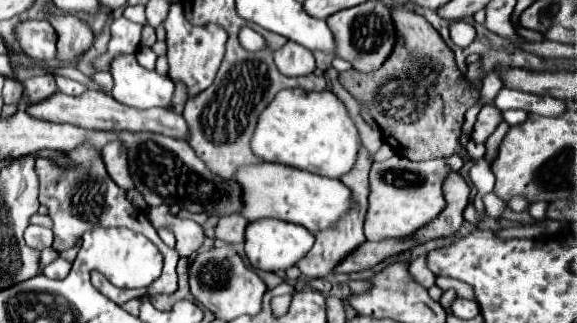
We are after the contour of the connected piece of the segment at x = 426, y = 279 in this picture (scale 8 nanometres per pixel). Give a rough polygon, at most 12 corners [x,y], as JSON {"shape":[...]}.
{"shape":[[427,255],[413,259],[409,271],[426,289],[435,285]]}

